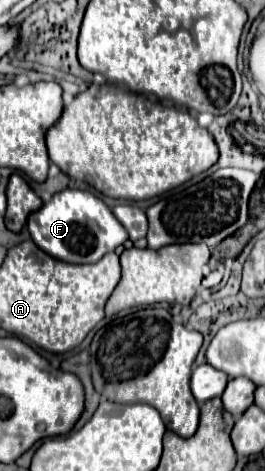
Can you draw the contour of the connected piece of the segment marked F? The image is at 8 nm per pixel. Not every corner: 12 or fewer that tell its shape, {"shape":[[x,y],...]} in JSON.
{"shape":[[64,189],[28,217],[32,241],[96,263],[128,239],[102,199]]}

